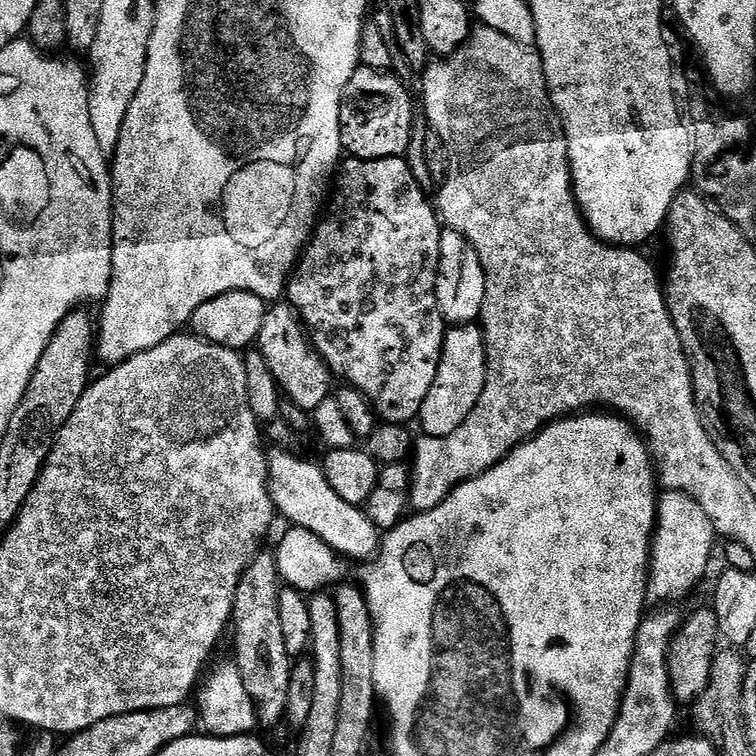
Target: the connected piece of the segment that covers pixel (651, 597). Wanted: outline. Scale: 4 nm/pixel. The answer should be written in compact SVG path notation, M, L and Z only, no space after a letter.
M663 491L657 499L656 531L653 533L646 602L656 608L676 604L705 576L712 560L718 533L710 516L689 495Z

